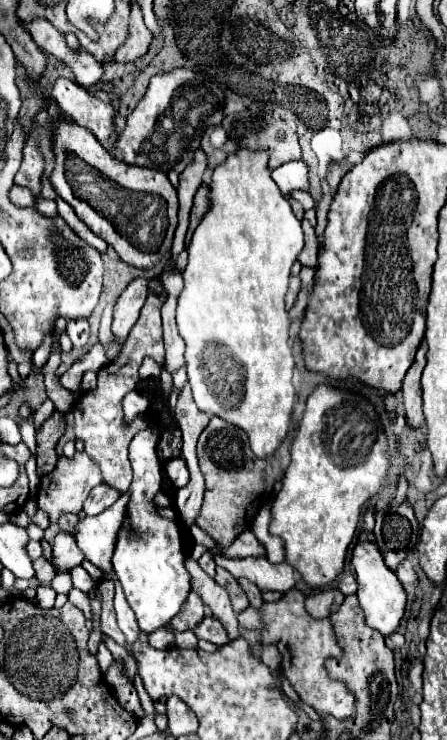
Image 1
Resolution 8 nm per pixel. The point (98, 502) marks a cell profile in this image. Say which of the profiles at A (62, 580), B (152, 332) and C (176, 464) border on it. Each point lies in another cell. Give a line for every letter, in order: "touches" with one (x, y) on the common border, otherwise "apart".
A: apart
B: touches (113, 486)
C: apart

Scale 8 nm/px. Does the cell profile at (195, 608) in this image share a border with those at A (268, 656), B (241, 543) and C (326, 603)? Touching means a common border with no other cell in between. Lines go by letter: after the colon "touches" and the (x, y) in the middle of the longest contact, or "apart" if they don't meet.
A: apart
B: apart
C: apart

